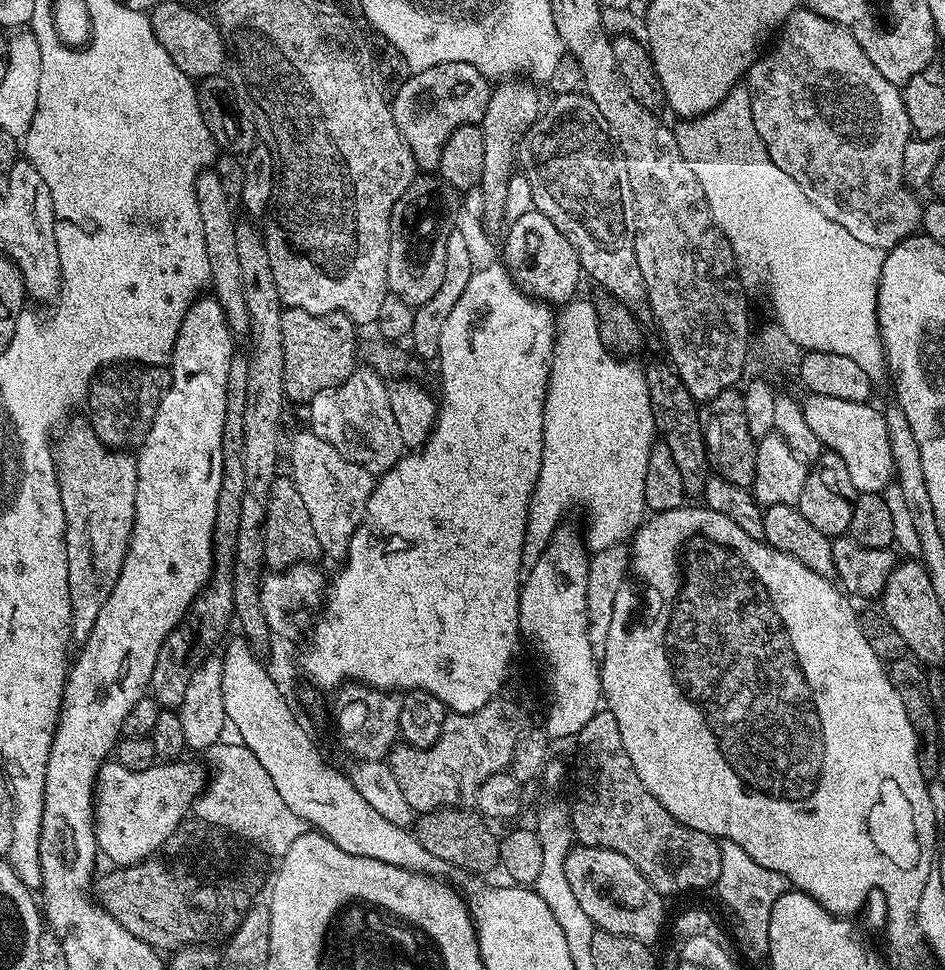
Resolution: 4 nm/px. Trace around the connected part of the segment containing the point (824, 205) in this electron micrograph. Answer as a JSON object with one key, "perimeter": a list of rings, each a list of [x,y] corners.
{"perimeter":[[[801,6],[788,15],[771,47],[763,54],[757,55],[748,67],[746,87],[750,94],[750,114],[754,118],[754,130],[758,130],[758,134],[762,138],[770,158],[778,166],[778,170],[782,170],[794,182],[798,182],[798,186],[802,186],[806,198],[810,198],[810,202],[814,202],[814,206],[818,206],[818,210],[822,210],[822,214],[826,214],[826,218],[830,218],[830,222],[838,222],[838,226],[842,226],[842,230],[854,234],[854,238],[858,238],[858,242],[866,242],[866,246],[887,250],[893,248],[900,240],[905,240],[908,236],[913,235],[921,227],[922,204],[916,201],[917,193],[904,182],[902,150],[906,150],[906,142],[913,135],[913,131],[908,121],[901,89],[895,84],[886,82],[886,78],[882,78],[882,74],[878,74],[874,62],[870,62],[870,58],[866,58],[866,50],[862,50],[862,46],[858,46],[852,32],[847,32],[842,25],[836,24],[832,20],[822,18],[807,6]]]}

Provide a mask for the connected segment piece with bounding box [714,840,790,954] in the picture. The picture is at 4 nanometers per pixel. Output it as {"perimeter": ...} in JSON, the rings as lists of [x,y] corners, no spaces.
{"perimeter":[[[720,840],[720,853],[722,870],[716,879],[714,892],[720,895],[721,902],[740,919],[749,942],[760,954],[767,953],[770,910],[780,895],[789,891],[789,882],[778,870],[766,870],[766,866],[758,866],[758,862],[754,862],[754,858],[750,858],[750,854],[746,854],[746,850],[734,842]]]}

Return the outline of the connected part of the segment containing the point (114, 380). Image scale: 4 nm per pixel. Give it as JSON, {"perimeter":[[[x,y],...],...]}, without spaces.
{"perimeter":[[[121,362],[105,367],[92,381],[86,397],[88,412],[92,415],[90,423],[96,435],[105,442],[121,440],[124,446],[128,446],[131,440],[143,441],[171,384],[171,371],[158,364]]]}

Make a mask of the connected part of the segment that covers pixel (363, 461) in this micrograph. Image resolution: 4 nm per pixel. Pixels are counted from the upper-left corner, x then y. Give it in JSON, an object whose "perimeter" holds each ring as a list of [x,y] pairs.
{"perimeter":[[[361,367],[359,370],[352,372],[346,382],[342,382],[333,388],[322,390],[307,405],[308,420],[310,430],[318,434],[338,454],[342,454],[350,462],[362,466],[368,472],[373,474],[383,474],[391,470],[399,462],[401,456],[405,455],[406,449],[402,442],[402,434],[398,434],[398,422],[394,422],[394,410],[390,410],[390,398],[388,397],[388,384],[380,381],[379,376],[371,372],[370,369]]]}

